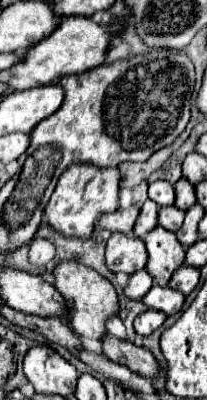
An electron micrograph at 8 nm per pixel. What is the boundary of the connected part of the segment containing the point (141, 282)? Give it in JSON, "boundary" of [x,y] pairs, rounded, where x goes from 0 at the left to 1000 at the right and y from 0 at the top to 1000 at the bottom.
{"boundary":[[[667,675],[628,690],[618,710],[599,715],[599,735],[609,735],[609,745],[676,750],[676,745],[705,740],[705,730],[734,720],[734,710],[744,710],[734,690],[705,675]]]}

